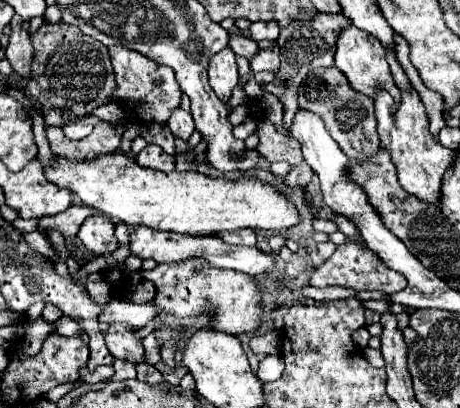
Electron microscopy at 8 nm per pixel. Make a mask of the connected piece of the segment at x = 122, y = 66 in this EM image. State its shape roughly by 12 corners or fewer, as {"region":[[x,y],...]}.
{"region":[[110,47],[110,101],[126,123],[168,123],[182,89],[170,67]]}

